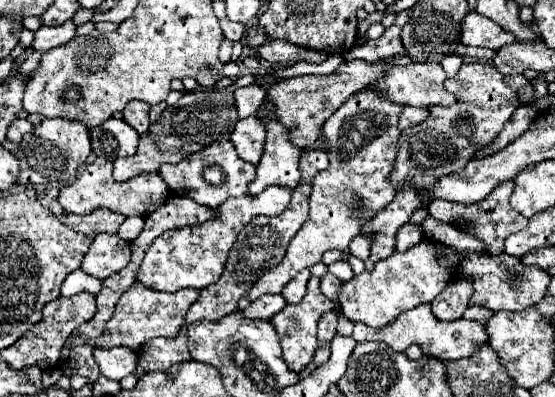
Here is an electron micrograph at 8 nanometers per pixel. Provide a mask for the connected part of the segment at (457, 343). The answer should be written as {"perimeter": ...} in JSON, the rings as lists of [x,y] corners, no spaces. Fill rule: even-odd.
{"perimeter":[[[422,304],[420,308],[412,308],[408,312],[402,312],[398,320],[392,322],[392,326],[382,328],[376,332],[374,328],[368,328],[366,324],[354,324],[354,334],[352,338],[356,342],[366,342],[366,340],[380,340],[388,344],[394,352],[406,352],[410,344],[418,344],[426,356],[436,357],[440,360],[456,360],[470,356],[476,350],[476,344],[486,342],[486,332],[480,322],[472,320],[456,320],[456,322],[442,322],[436,320],[430,312],[428,304]]]}

